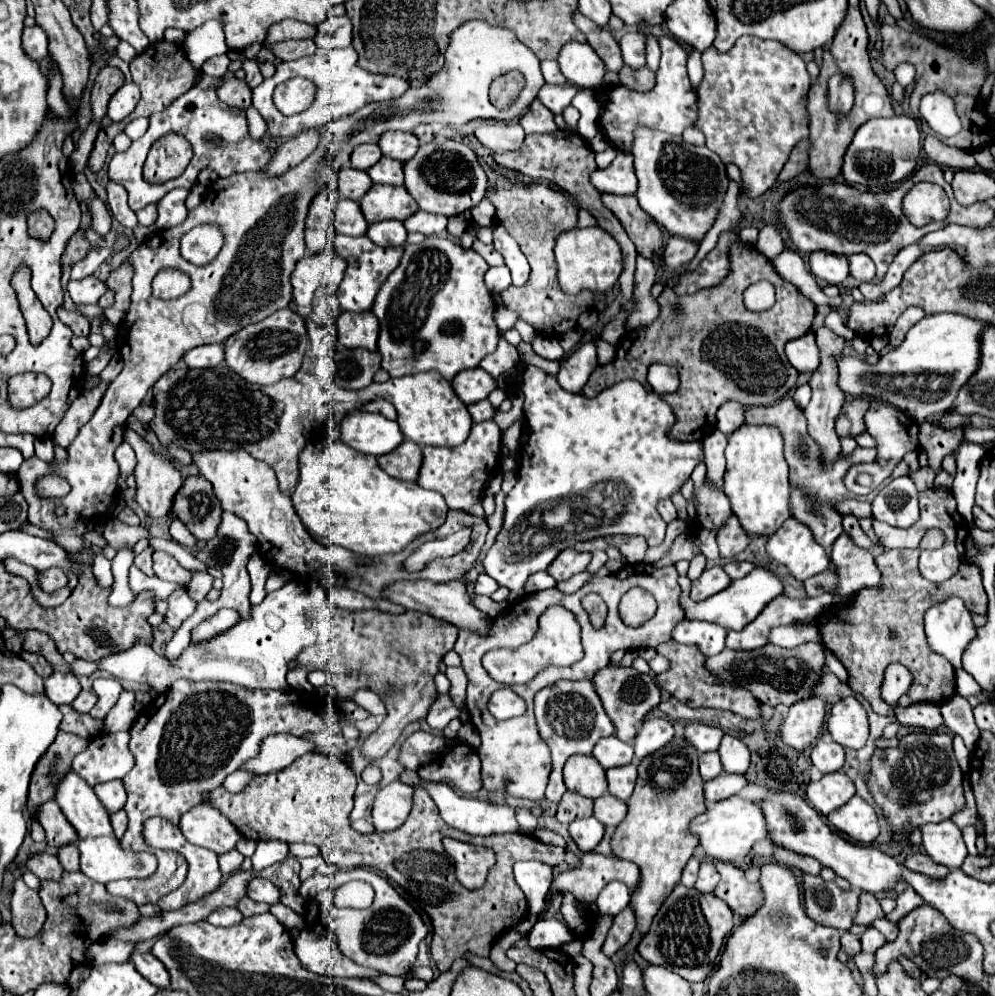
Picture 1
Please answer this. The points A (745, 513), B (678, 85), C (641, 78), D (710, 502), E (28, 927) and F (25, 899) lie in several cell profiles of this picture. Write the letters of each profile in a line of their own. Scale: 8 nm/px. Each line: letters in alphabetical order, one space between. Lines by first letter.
A
B
C
D
E F

